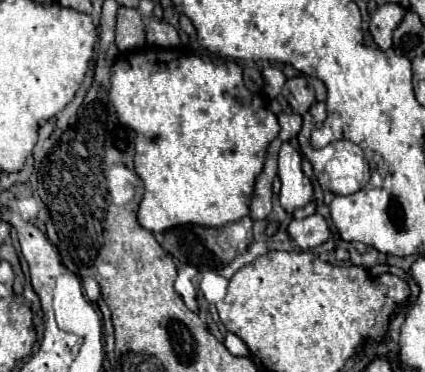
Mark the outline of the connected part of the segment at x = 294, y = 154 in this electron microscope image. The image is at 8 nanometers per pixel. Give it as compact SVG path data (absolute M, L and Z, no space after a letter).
M284 143L278 157L278 177L282 183L280 203L288 215L314 199L314 187L302 173L302 155L290 143Z

